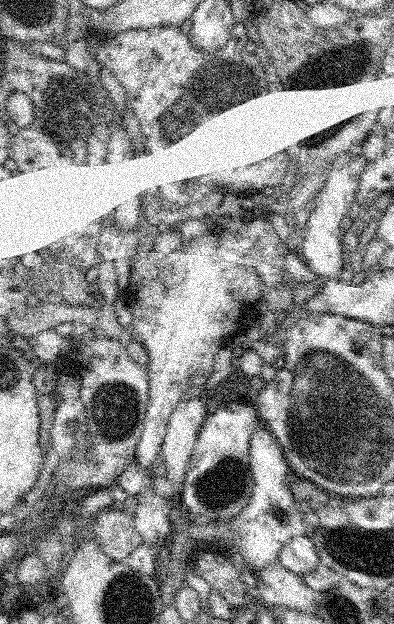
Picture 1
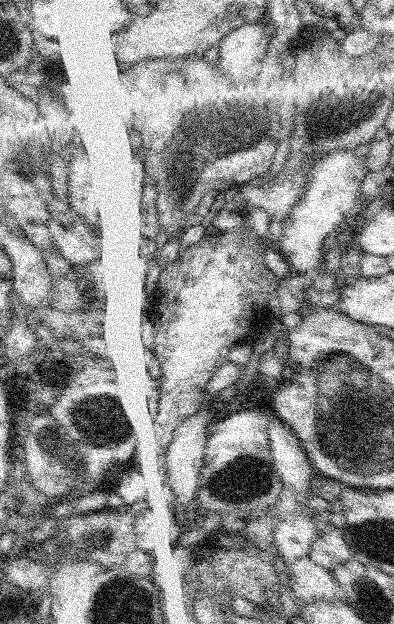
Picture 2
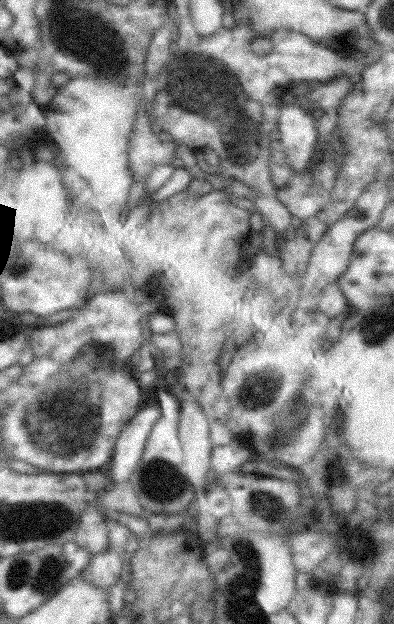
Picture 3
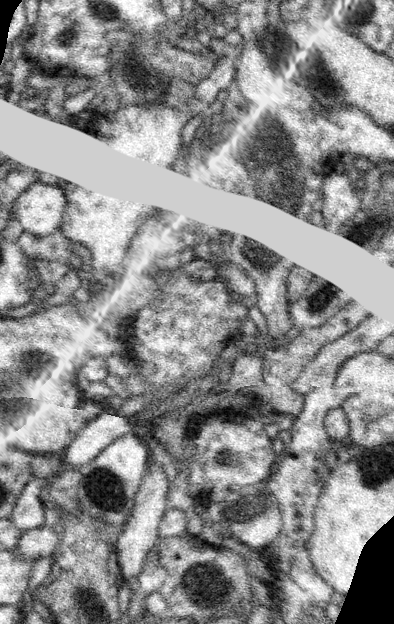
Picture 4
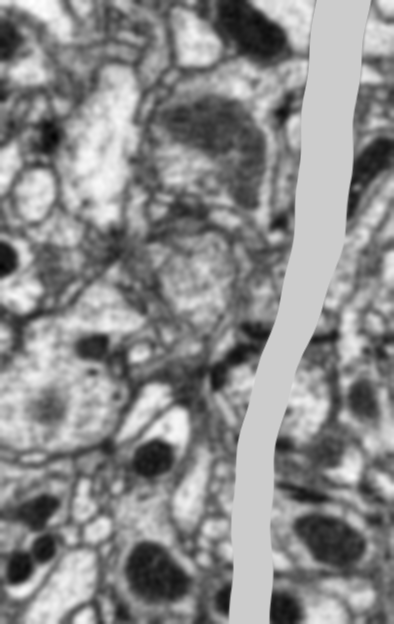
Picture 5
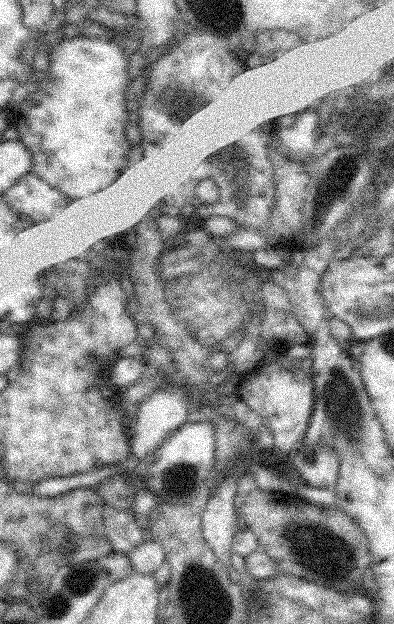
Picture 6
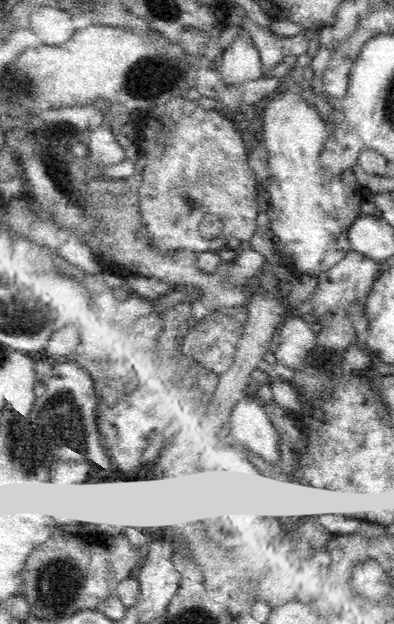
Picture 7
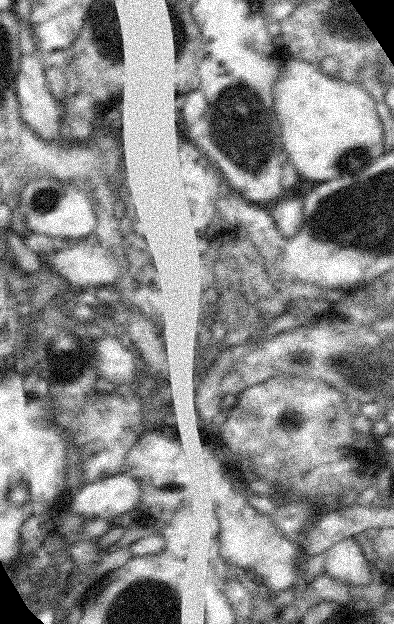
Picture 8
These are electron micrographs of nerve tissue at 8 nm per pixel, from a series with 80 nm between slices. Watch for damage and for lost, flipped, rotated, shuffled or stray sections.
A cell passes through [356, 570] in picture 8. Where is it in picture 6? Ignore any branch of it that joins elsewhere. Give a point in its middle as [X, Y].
[159, 12]

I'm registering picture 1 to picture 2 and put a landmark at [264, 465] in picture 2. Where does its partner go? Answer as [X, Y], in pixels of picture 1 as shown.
[241, 463]

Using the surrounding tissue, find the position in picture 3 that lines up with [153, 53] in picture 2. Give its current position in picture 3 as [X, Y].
[285, 22]

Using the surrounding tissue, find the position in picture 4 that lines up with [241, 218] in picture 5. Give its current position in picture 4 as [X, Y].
[247, 281]

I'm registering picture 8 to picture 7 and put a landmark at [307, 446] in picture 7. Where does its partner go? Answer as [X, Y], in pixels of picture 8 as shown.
[25, 285]

